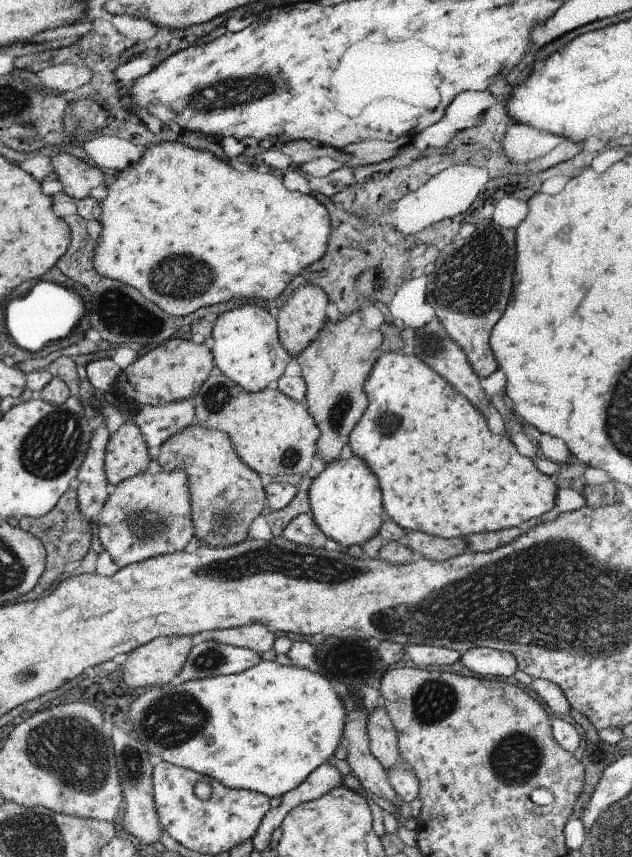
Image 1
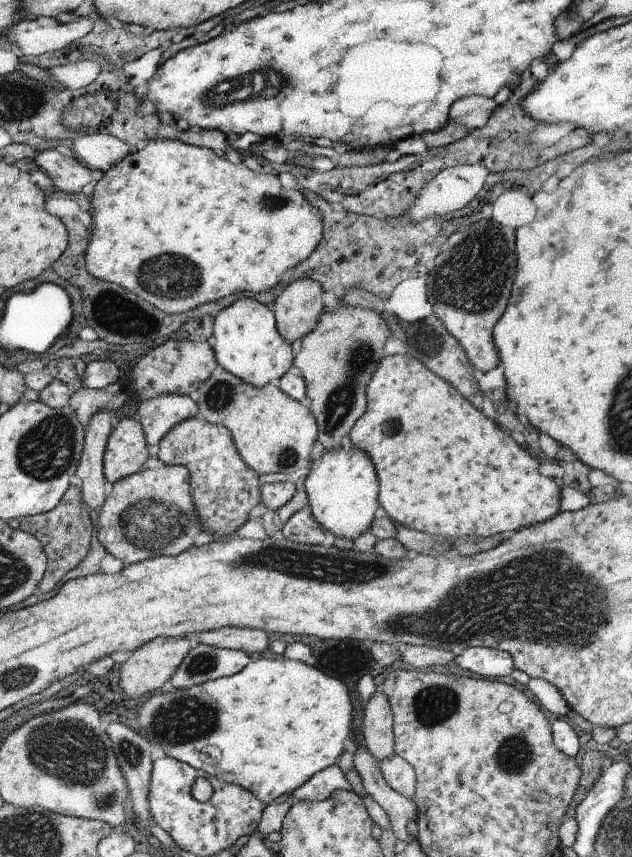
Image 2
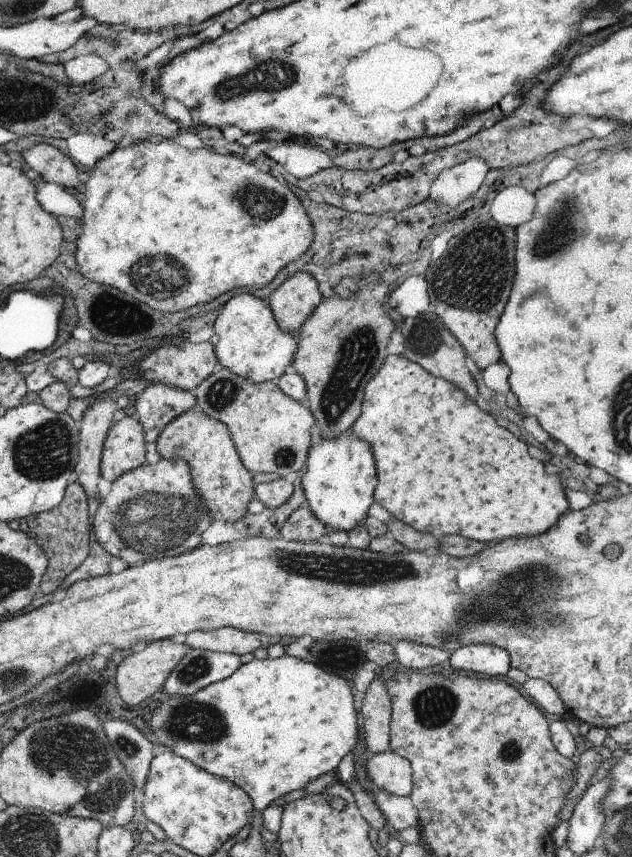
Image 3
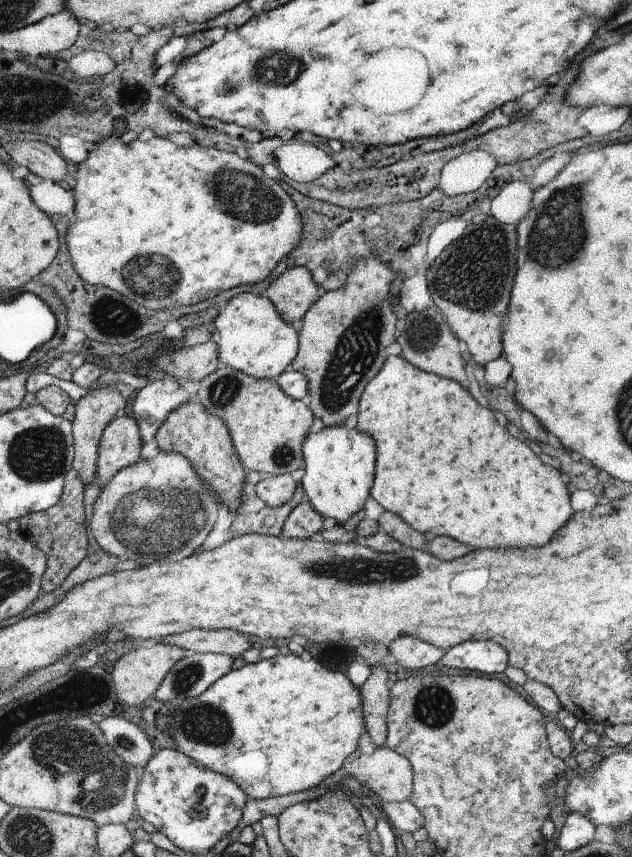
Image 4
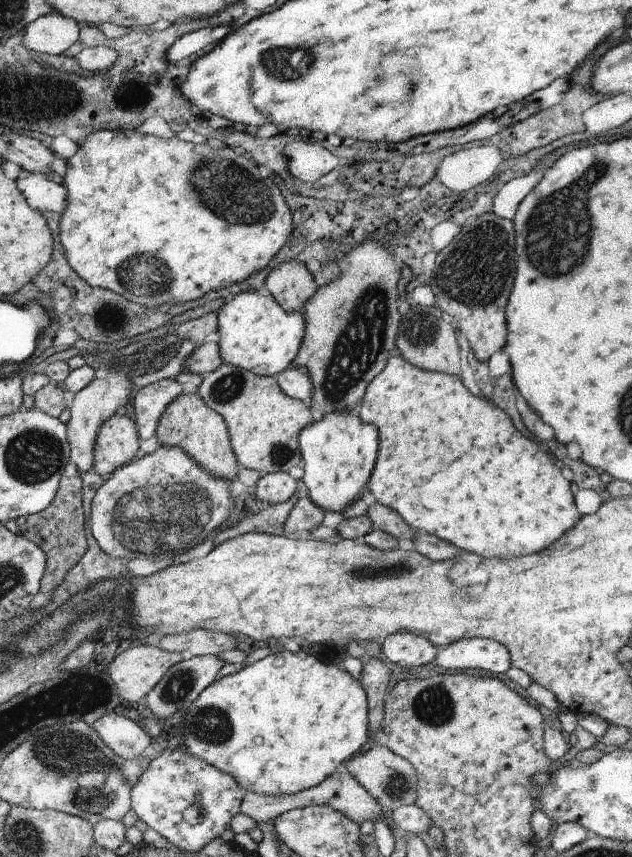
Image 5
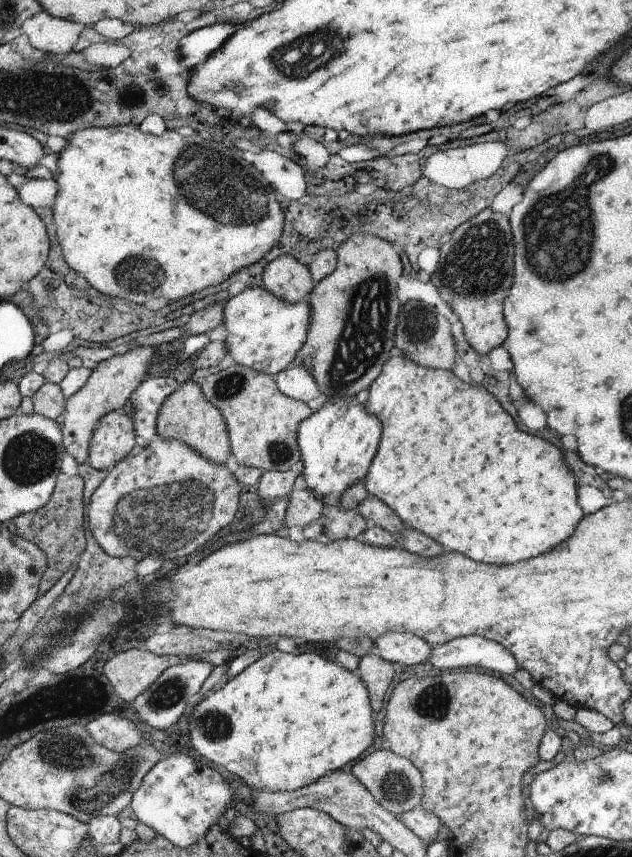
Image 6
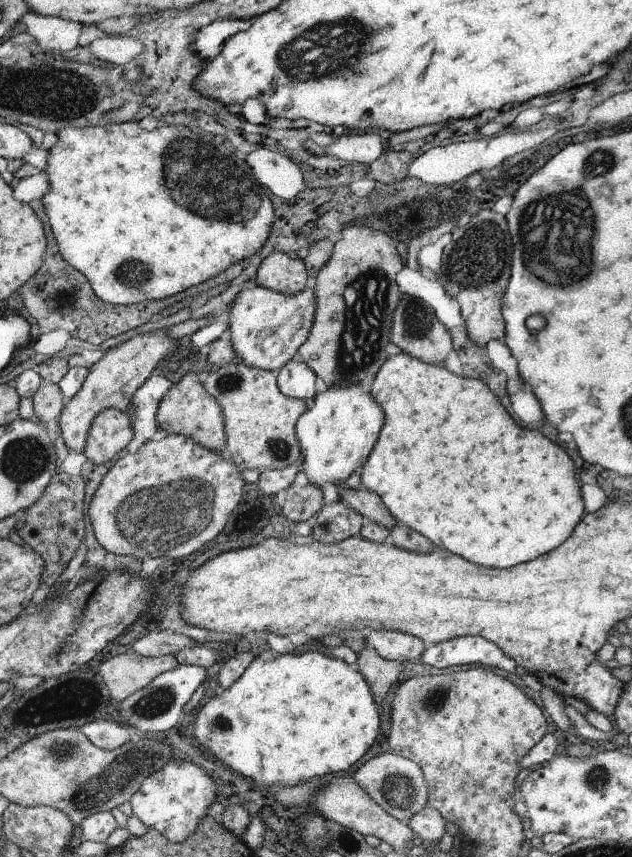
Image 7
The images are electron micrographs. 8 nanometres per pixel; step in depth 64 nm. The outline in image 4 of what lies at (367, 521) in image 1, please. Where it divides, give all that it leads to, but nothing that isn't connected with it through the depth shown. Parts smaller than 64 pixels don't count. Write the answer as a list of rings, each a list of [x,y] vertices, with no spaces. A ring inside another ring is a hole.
[[[353,420],[343,424],[323,428],[315,434],[307,434],[303,444],[303,478],[301,488],[307,494],[307,502],[323,518],[331,516],[337,524],[343,524],[353,512],[363,508],[365,498],[369,496],[373,478],[375,478],[375,458],[377,446],[375,438],[367,432],[361,432]]]

